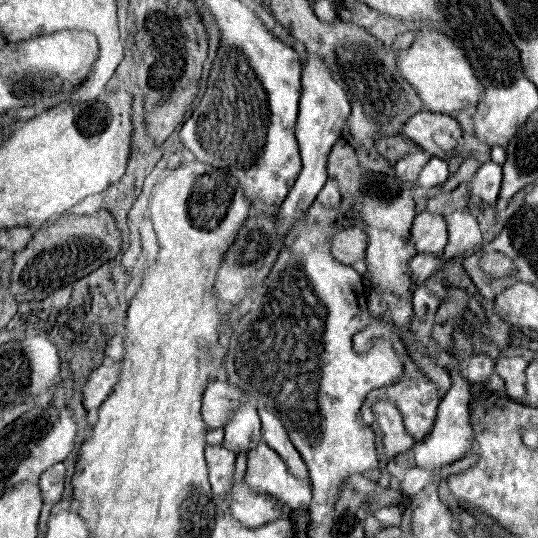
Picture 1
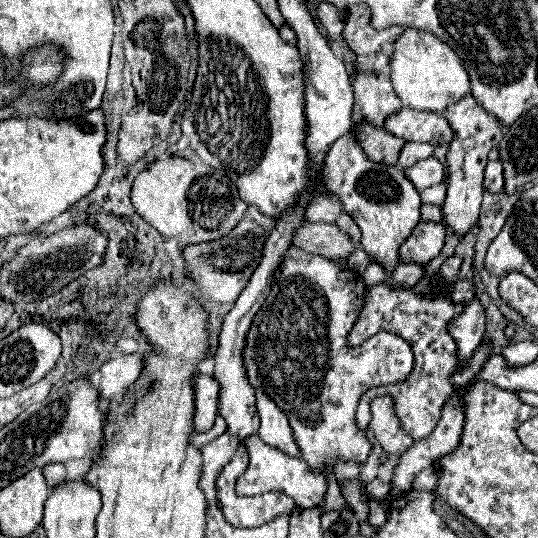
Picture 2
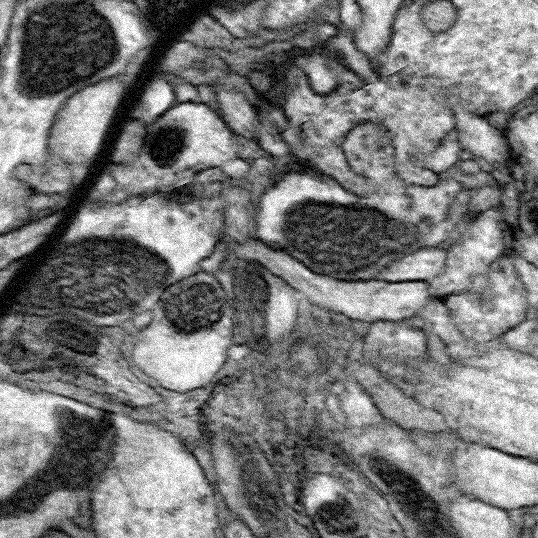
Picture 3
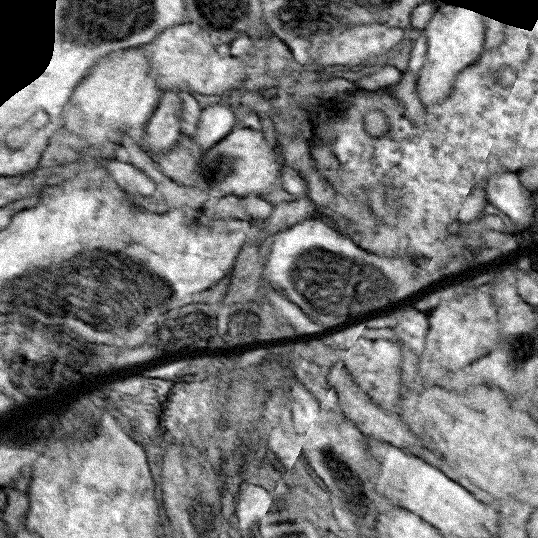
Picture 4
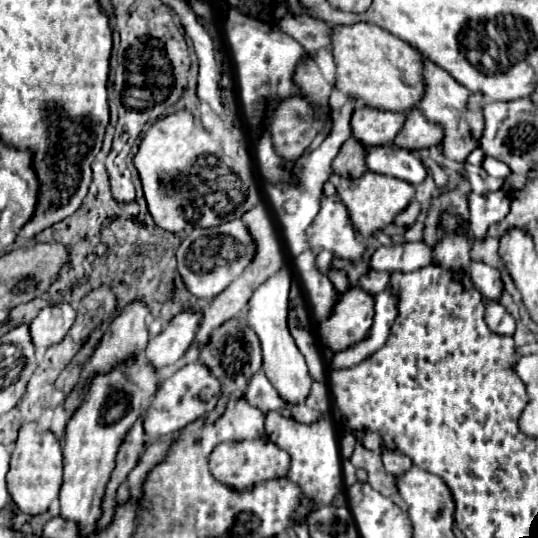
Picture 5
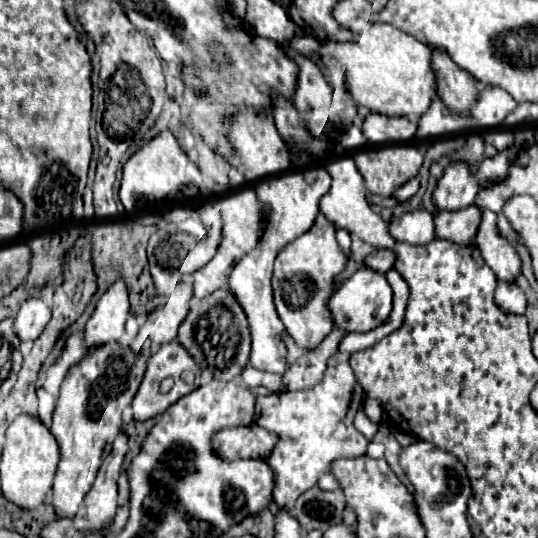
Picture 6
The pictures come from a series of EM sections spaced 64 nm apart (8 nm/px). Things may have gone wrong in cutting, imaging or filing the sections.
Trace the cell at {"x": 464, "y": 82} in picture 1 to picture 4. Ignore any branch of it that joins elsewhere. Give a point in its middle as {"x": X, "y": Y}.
{"x": 121, "y": 92}

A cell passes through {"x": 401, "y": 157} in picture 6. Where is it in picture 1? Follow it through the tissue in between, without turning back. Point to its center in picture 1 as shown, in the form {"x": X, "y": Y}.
{"x": 388, "y": 211}

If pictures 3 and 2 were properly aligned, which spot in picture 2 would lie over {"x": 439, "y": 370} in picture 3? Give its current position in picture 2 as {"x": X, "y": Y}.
{"x": 173, "y": 445}

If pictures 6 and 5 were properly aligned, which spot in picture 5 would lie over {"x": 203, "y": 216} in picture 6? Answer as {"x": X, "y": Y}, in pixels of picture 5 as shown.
{"x": 234, "y": 219}

